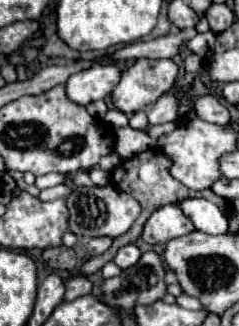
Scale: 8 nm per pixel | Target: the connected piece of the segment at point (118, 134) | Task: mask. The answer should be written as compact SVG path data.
M132 126L118 128L114 132L114 152L120 158L132 158L144 150L156 148L156 140L146 130L136 130Z

